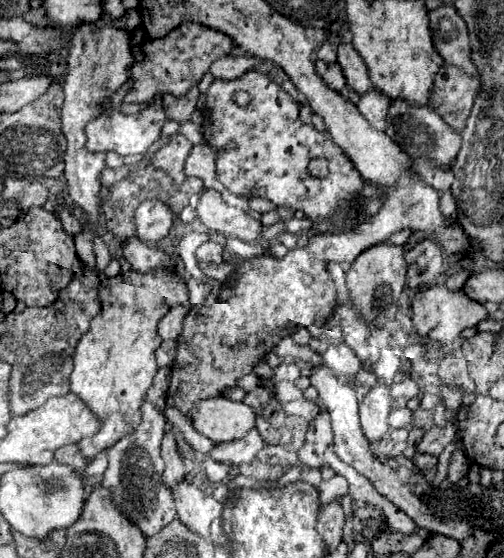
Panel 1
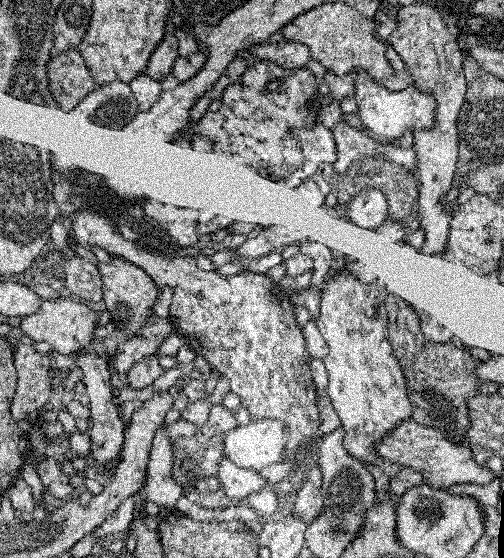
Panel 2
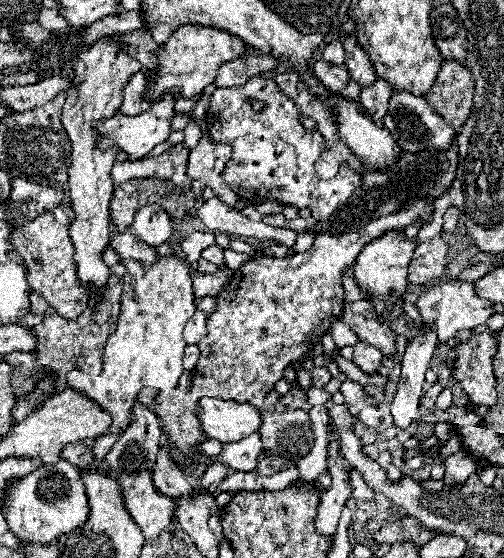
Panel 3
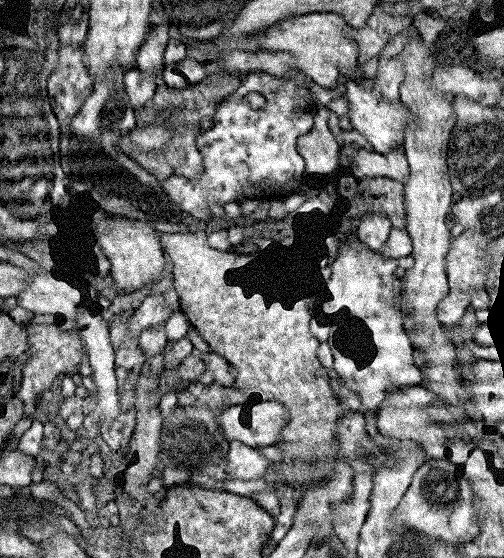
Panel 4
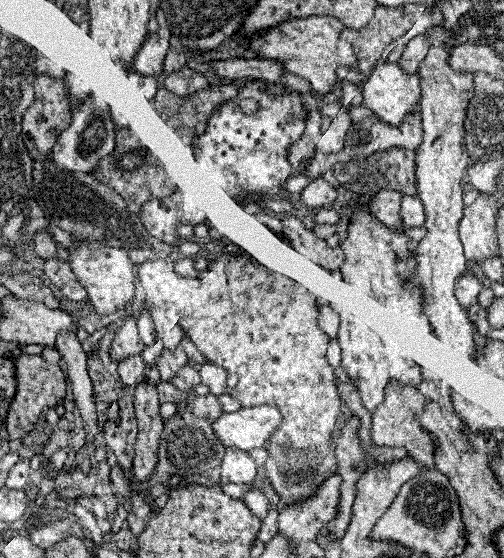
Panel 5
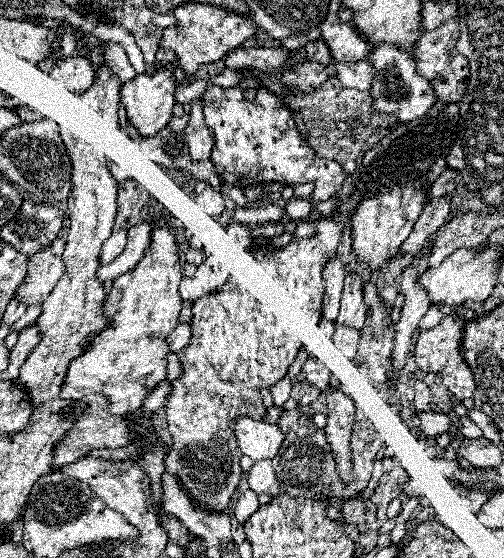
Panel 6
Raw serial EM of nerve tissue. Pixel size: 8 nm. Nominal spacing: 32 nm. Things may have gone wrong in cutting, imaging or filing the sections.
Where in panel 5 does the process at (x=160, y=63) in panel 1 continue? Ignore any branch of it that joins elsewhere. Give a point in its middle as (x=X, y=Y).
(x=311, y=46)

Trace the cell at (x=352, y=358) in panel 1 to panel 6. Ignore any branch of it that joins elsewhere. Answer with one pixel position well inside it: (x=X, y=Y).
(x=346, y=342)

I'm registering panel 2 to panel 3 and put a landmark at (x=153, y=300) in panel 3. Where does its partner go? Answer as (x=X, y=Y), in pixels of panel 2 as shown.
(x=357, y=316)

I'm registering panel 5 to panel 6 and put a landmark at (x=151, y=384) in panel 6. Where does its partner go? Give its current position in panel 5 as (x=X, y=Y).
(x=352, y=370)

